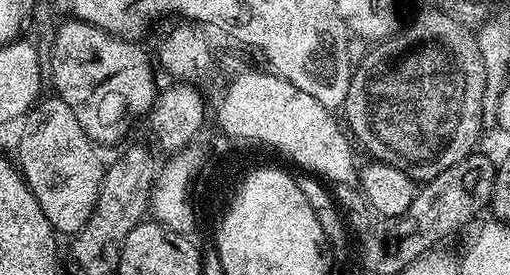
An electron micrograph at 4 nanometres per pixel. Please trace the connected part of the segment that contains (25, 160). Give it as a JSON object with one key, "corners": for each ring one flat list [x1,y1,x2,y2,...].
{"corners":[[56,97,42,98,36,110,28,116,27,122,29,124,22,129,21,140,17,143,16,166,29,188,35,193,43,213,51,221,53,230,62,236,72,237,83,229,83,225,87,225,95,209,95,201,99,197,101,182,107,170,106,164,101,164,101,159,97,156,98,148,93,140,87,137,87,133,83,133,83,125,79,125,67,101]]}

